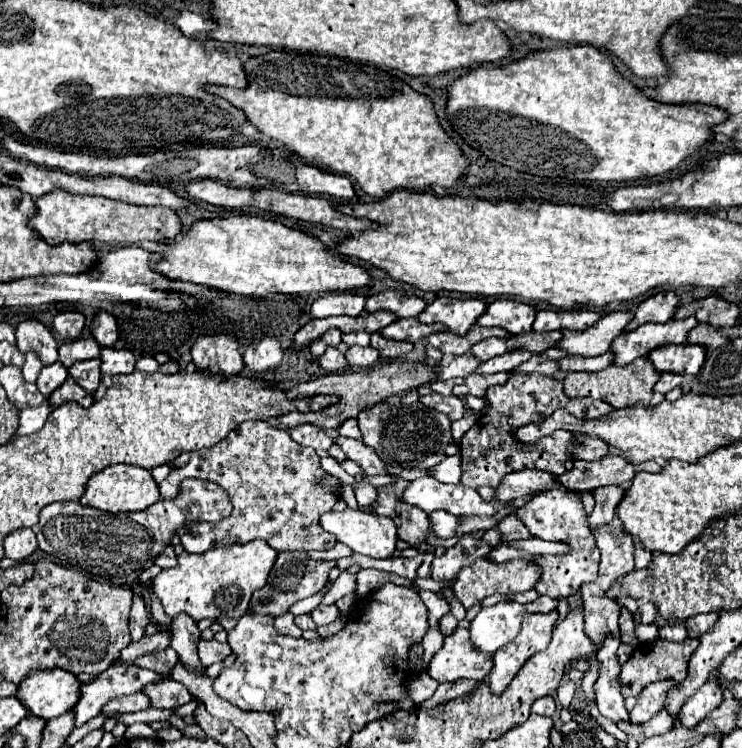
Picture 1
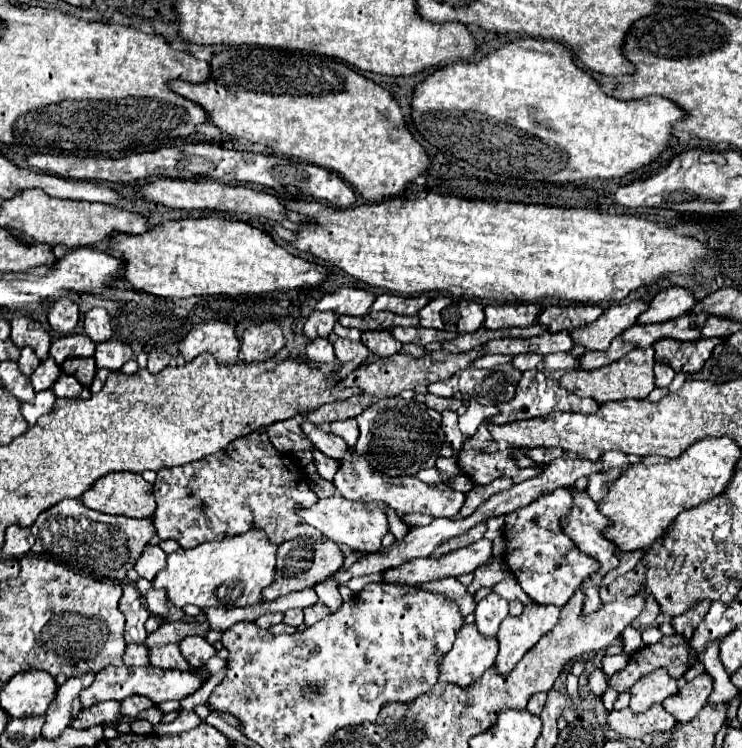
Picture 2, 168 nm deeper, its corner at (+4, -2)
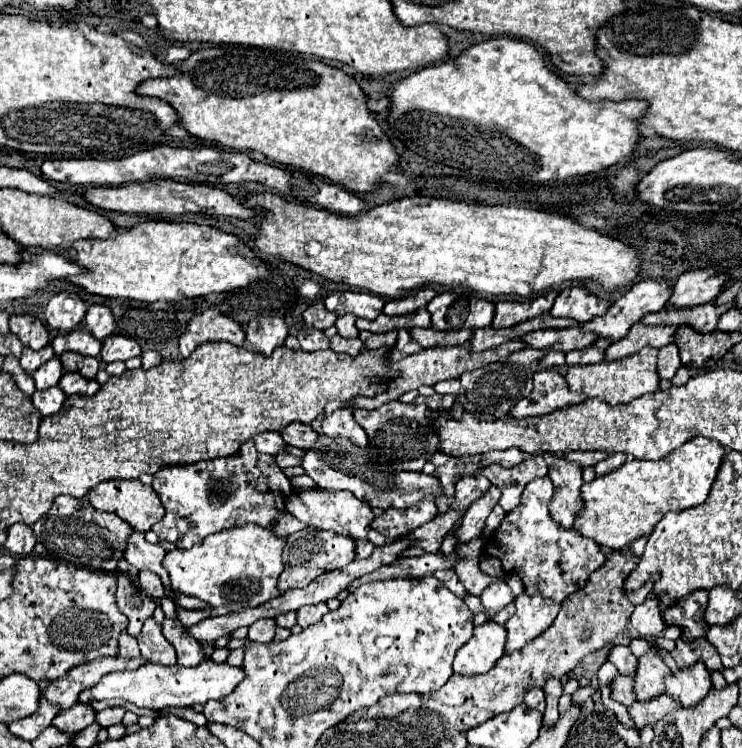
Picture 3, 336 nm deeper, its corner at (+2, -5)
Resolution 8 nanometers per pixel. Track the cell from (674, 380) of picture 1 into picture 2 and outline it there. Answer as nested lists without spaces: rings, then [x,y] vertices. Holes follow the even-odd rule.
[[[654,364],[654,374],[656,374],[656,386],[658,388],[668,388],[668,384],[676,376],[676,372],[672,368],[666,368],[666,364]]]

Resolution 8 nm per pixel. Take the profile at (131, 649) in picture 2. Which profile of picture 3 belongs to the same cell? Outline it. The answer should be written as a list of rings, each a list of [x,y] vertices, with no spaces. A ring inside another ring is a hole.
[[[122,631],[118,637],[118,651],[122,657],[140,657],[140,649],[138,649],[136,639],[132,635],[128,635],[126,631]]]

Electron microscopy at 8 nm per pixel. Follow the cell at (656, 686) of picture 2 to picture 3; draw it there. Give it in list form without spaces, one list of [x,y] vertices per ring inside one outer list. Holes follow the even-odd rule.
[[[650,641],[652,651],[638,657],[636,675],[634,675],[634,693],[638,701],[648,701],[664,693],[664,677],[670,675],[670,669],[666,667],[664,659],[658,653],[658,647],[654,641]]]

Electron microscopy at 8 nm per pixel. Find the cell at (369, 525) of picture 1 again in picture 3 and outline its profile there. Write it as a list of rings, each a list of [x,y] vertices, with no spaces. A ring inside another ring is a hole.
[[[296,489],[286,499],[286,511],[292,513],[306,525],[336,531],[342,535],[350,535],[352,539],[362,539],[370,531],[370,523],[374,519],[368,503],[356,499],[348,491],[326,491],[326,489]]]

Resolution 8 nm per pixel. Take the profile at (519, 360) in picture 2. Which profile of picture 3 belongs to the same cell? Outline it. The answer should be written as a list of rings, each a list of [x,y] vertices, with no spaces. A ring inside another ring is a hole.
[[[550,351],[540,363],[536,363],[536,369],[550,369],[550,367],[562,367],[566,365],[566,359],[564,359],[564,353],[562,351]]]

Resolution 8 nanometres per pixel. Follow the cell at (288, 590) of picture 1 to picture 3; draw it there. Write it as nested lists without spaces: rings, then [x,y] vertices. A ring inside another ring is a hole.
[[[306,527],[302,531],[296,531],[286,537],[284,557],[282,557],[286,567],[278,579],[278,589],[288,591],[294,587],[306,587],[322,573],[346,567],[350,561],[354,561],[354,557],[356,557],[356,545],[354,545],[354,539],[348,535],[324,531],[318,527]]]

